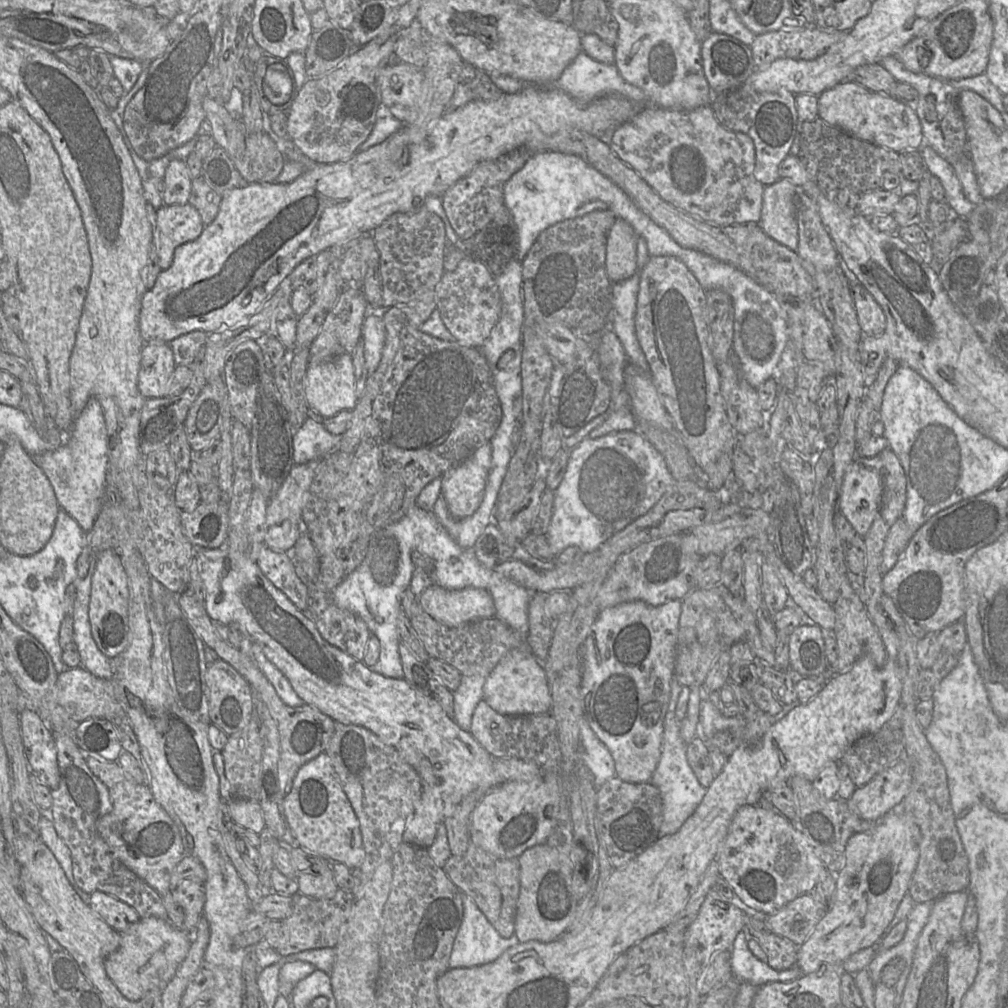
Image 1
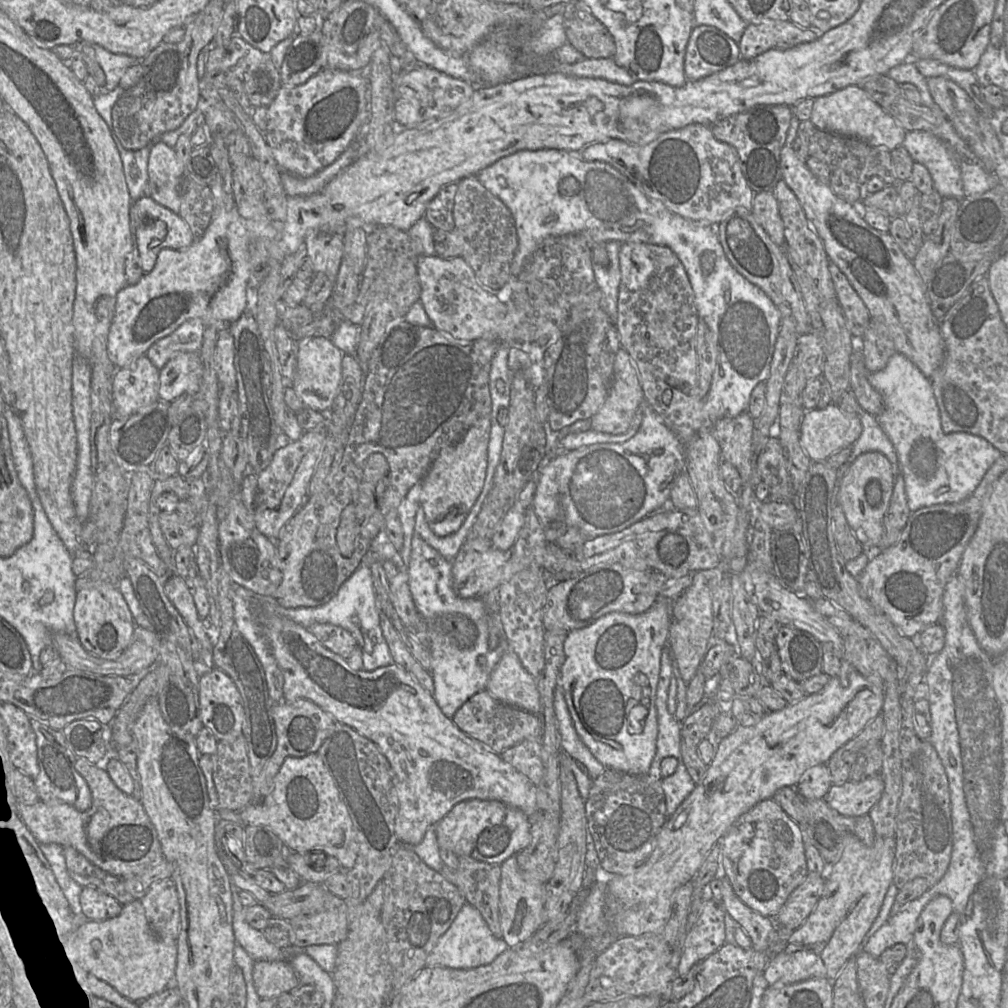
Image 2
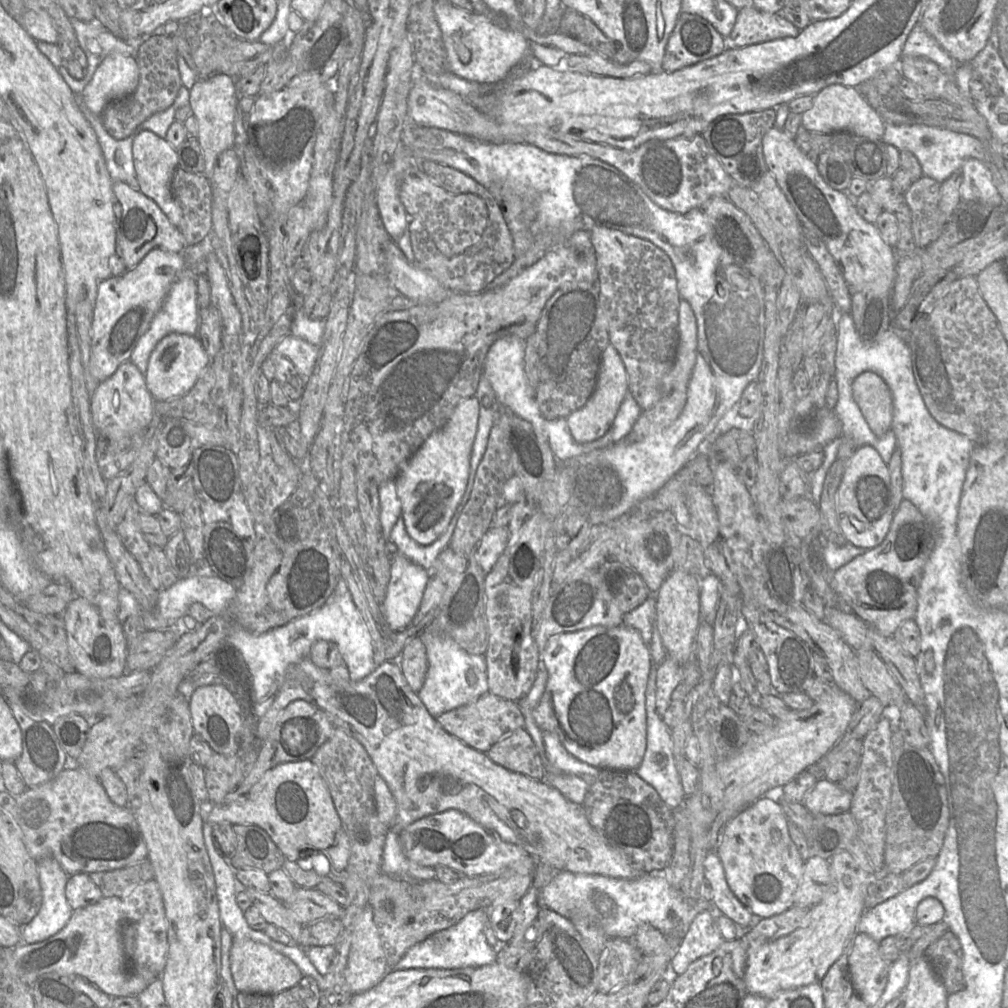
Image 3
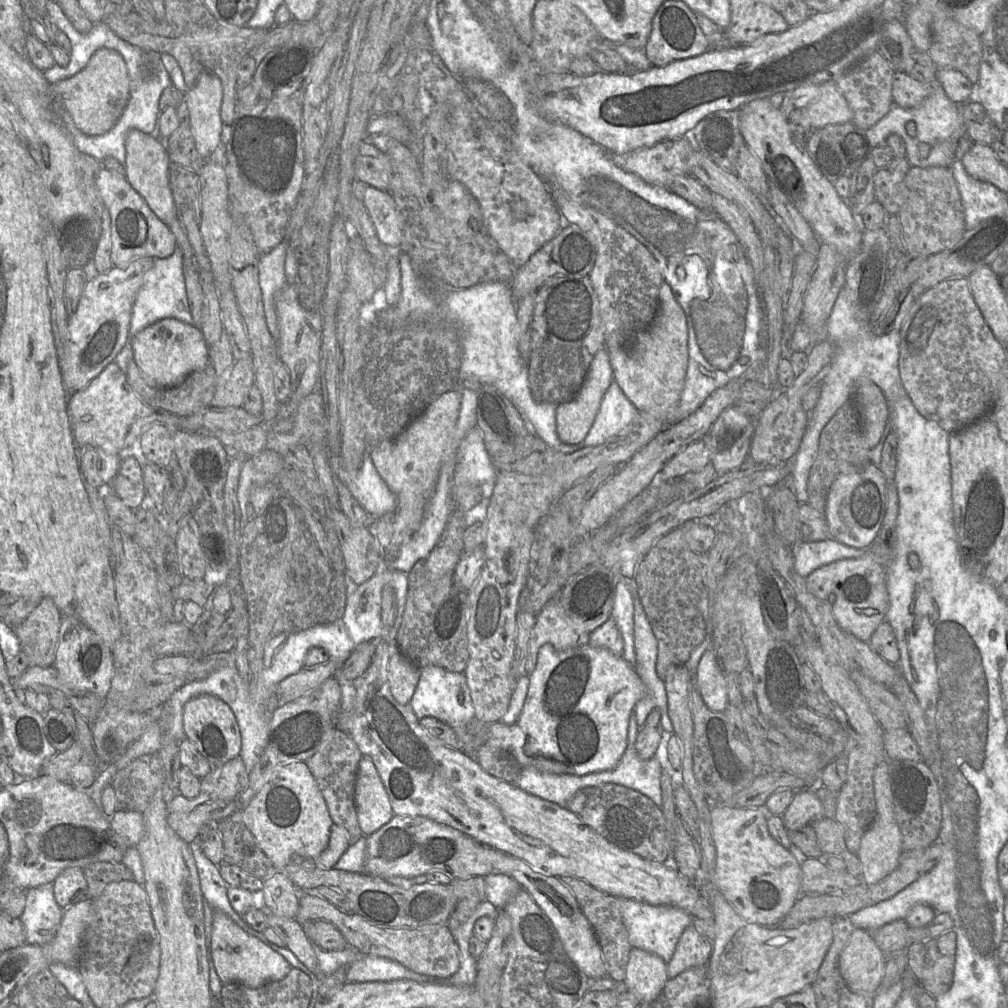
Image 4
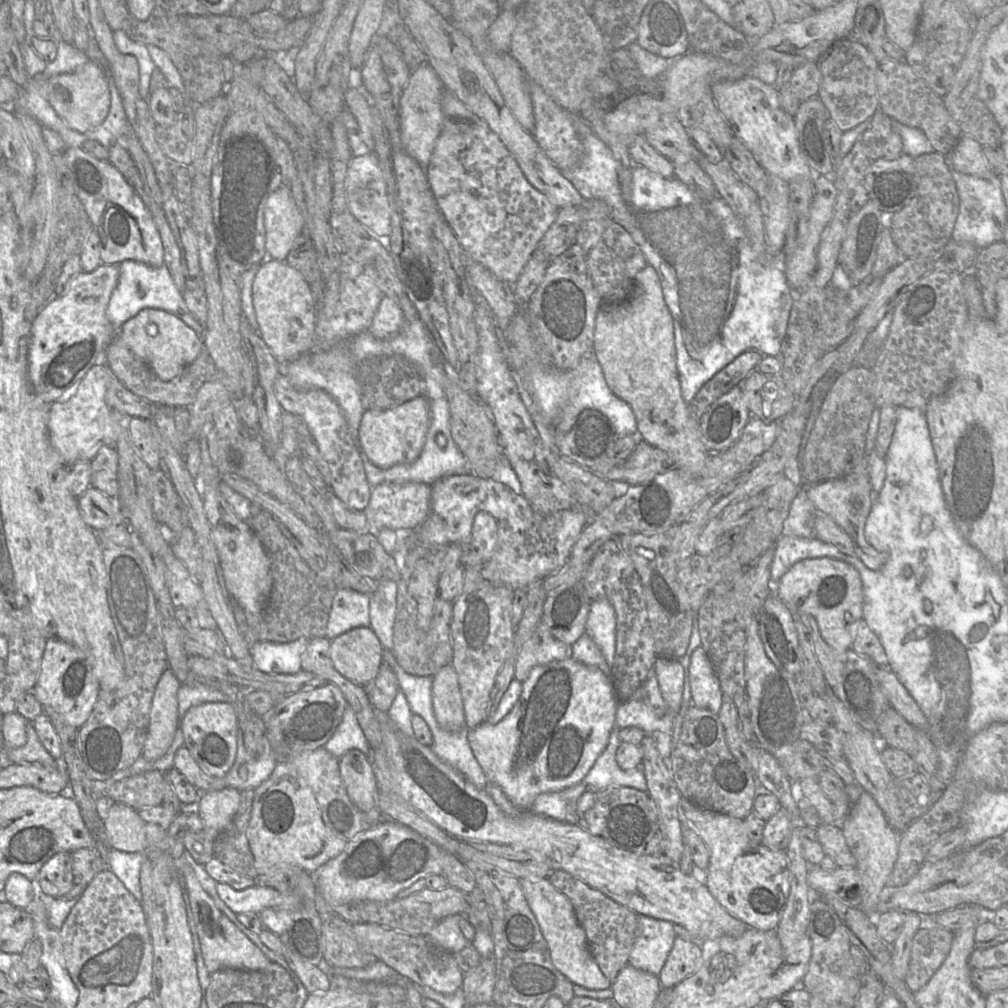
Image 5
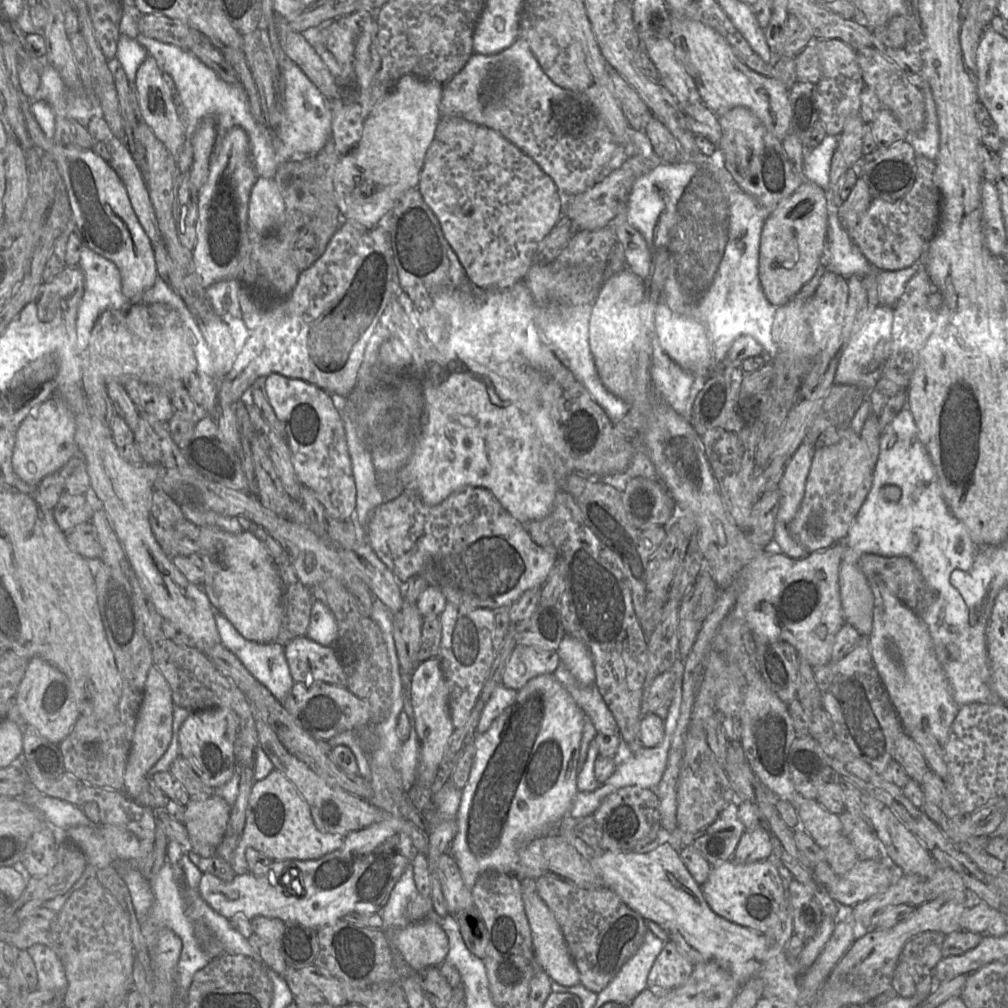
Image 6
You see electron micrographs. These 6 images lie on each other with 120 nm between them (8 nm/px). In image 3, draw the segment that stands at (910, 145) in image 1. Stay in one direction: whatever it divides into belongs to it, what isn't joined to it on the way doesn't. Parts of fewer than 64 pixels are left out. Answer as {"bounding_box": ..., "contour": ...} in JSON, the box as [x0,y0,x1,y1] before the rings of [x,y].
{"bounding_box":[801,85,886,141],"contour":[[[829,85],[813,96],[812,107],[801,114],[801,126],[820,133],[850,132],[882,141],[886,122],[861,96],[856,87]]]}

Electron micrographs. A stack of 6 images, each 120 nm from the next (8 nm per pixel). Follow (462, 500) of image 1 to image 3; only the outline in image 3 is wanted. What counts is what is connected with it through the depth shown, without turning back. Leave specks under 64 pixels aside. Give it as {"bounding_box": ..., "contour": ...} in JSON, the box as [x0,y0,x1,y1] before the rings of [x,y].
{"bounding_box":[393,398,480,545],"contour":[[[477,398],[463,399],[455,408],[446,424],[431,434],[416,453],[408,460],[393,480],[402,505],[402,516],[408,535],[417,543],[429,545],[442,536],[457,513],[466,489],[466,478],[478,429],[480,404]]]}

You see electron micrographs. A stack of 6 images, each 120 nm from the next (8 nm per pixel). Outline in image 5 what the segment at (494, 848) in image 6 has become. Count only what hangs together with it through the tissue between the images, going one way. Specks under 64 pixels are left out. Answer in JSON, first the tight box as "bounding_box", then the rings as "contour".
{"bounding_box":[468,659,619,812],"contour":[[[573,659],[552,661],[532,668],[518,701],[499,723],[483,722],[469,731],[468,740],[487,781],[498,785],[520,812],[527,811],[538,795],[561,791],[584,779],[608,744],[619,703],[610,674]]]}

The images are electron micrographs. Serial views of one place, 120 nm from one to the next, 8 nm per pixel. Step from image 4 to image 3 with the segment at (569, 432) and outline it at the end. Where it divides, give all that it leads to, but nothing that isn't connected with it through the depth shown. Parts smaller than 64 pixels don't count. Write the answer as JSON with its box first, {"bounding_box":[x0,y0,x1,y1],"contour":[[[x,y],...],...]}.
{"bounding_box":[565,345,629,443],"contour":[[[613,345],[603,352],[596,387],[586,404],[565,418],[570,433],[579,443],[590,442],[602,437],[611,427],[620,405],[629,392],[625,365]]]}

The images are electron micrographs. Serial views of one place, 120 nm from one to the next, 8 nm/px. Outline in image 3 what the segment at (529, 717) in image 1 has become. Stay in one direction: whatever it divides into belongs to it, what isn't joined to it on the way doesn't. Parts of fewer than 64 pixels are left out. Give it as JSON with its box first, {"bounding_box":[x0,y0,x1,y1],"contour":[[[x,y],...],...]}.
{"bounding_box":[436,692,525,752],"contour":[[[490,692],[474,702],[441,714],[436,719],[448,733],[481,752],[487,752],[495,743],[523,729],[525,725],[525,717],[518,702],[501,698]]]}

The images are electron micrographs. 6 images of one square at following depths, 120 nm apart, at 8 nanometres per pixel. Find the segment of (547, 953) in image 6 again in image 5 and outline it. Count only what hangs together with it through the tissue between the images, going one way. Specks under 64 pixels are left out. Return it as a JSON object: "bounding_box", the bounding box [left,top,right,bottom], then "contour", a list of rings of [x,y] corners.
{"bounding_box":[520,878,612,990],"contour":[[[521,878],[520,883],[547,942],[550,958],[556,969],[573,985],[592,990],[611,988],[612,983],[603,975],[590,953],[585,931],[577,920],[570,900],[556,889],[548,878]]]}

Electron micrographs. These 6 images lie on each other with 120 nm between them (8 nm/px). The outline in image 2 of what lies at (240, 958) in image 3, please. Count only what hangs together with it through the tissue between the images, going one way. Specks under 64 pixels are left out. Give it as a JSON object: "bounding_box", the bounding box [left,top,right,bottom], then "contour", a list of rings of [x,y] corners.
{"bounding_box":[252,960,301,998],"contour":[[[286,960],[254,962],[252,979],[258,995],[275,998],[301,985],[291,963]]]}

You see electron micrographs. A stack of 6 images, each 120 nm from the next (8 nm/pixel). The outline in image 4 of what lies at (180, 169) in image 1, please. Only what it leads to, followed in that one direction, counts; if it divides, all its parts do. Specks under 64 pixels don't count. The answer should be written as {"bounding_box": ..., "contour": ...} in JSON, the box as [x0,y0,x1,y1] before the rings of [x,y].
{"bounding_box":[125,129,178,221],"contour":[[[137,129],[129,132],[126,138],[125,179],[139,193],[152,211],[163,221],[178,218],[177,207],[170,189],[169,170],[172,164],[165,141],[156,134],[147,134]]]}

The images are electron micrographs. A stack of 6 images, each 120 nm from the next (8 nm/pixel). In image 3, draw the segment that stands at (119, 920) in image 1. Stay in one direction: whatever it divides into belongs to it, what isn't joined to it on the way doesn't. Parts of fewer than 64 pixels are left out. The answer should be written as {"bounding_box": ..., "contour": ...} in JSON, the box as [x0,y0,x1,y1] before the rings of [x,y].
{"bounding_box":[65,873,104,910],"contour":[[[88,873],[70,875],[66,884],[65,894],[73,910],[95,904],[104,897],[95,877]]]}

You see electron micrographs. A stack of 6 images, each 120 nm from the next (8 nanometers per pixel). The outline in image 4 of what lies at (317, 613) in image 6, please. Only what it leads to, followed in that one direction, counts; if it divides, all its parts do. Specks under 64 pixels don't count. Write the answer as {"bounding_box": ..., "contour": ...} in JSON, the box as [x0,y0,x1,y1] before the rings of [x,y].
{"bounding_box":[341,571,389,643],"contour":[[[378,571],[371,579],[362,584],[354,584],[348,580],[348,595],[344,614],[341,618],[342,623],[347,629],[350,638],[354,643],[386,639],[389,633],[383,629],[381,621],[382,590],[384,586],[384,572]]]}

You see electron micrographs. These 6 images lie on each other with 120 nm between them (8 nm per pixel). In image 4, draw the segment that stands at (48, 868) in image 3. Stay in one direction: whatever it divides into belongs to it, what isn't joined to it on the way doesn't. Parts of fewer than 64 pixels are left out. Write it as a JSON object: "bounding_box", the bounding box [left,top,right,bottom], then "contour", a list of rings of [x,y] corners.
{"bounding_box":[20,884,63,944],"contour":[[[44,884],[27,891],[25,909],[20,917],[26,931],[27,944],[49,942],[63,918],[63,908],[54,897],[52,884]]]}

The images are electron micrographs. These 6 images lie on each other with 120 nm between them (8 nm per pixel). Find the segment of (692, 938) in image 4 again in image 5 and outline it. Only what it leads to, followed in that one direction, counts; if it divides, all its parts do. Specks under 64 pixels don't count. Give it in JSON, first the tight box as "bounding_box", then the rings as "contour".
{"bounding_box":[658,937,701,989],"contour":[[[676,937],[658,975],[661,988],[671,989],[692,975],[700,966],[701,955],[701,942]]]}

